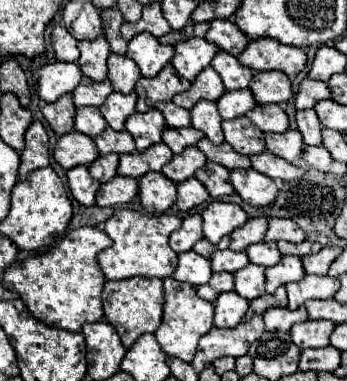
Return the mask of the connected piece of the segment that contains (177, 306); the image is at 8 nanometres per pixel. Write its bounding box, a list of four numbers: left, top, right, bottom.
[154,278,214,362]

